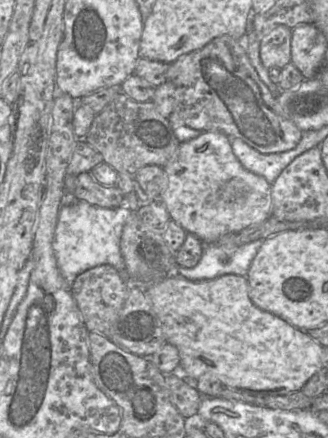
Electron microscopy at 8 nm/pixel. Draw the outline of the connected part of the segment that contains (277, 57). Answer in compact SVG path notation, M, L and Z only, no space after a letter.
M277 25L260 40L260 60L266 69L282 69L291 62L292 29Z

